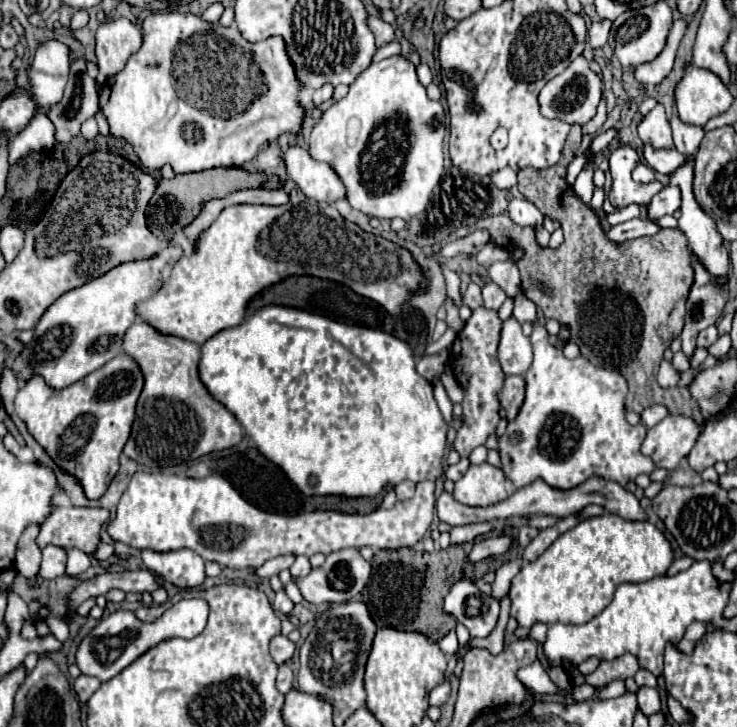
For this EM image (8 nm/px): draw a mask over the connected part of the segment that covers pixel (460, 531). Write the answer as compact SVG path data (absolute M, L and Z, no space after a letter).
M471 523L471 525L461 525L451 531L451 543L467 543L475 541L477 537L489 533L493 529L491 523Z

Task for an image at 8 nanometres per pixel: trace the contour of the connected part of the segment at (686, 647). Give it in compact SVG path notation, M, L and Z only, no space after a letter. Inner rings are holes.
M691 623L685 631L683 641L679 643L681 651L691 651L691 643L695 643L695 639L701 639L705 635L705 623Z

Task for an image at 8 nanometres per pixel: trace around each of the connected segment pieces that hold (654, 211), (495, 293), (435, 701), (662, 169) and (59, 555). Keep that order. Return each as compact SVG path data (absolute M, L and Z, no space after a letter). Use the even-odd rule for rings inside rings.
M665 185L647 205L647 217L649 219L659 219L663 215L673 215L681 205L681 195L677 187Z
M485 283L481 291L483 291L483 307L485 309L499 309L503 305L503 301L507 299L507 295L495 283Z
M449 681L439 683L439 685L437 685L437 687L433 687L433 689L431 689L431 693L429 693L429 705L437 705L437 707L441 707L441 705L449 699L449 693L451 693Z
M651 145L643 147L643 159L649 167L653 167L657 173L661 175L671 175L671 171L675 171L675 167L679 167L683 163L683 159L687 159L687 155L675 151L675 149L653 149Z
M47 545L43 549L43 559L41 559L41 567L39 567L39 575L45 579L55 579L65 575L65 561L67 561L67 553L61 547L55 545Z

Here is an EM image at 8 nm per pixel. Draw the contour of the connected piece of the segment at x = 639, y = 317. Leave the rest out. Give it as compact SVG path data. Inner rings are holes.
M573 125L565 141L561 161L555 167L547 171L527 167L517 173L519 193L523 193L527 201L535 203L543 211L543 215L559 219L564 241L557 251L549 247L539 247L539 243L535 241L535 229L531 227L515 227L515 223L509 223L505 225L505 229L487 231L491 235L491 243L503 249L523 251L517 267L527 299L537 305L545 319L557 319L563 325L571 327L571 341L579 345L583 357L587 357L595 365L619 371L629 383L629 395L625 403L627 409L641 413L651 403L671 403L671 399L667 399L667 395L671 395L669 389L663 389L665 397L651 391L659 391L659 387L655 385L659 363L673 337L677 337L683 329L687 291L693 283L689 243L679 229L661 229L659 235L653 235L649 239L643 237L625 243L609 241L601 227L601 219L587 203L577 197L577 193L565 179L567 165L575 157L579 145L581 127ZM531 279L547 283L553 289L553 295L547 297L537 291ZM661 283L665 287L663 303L659 299ZM635 371L643 371L647 375L647 391L637 389L633 377Z

